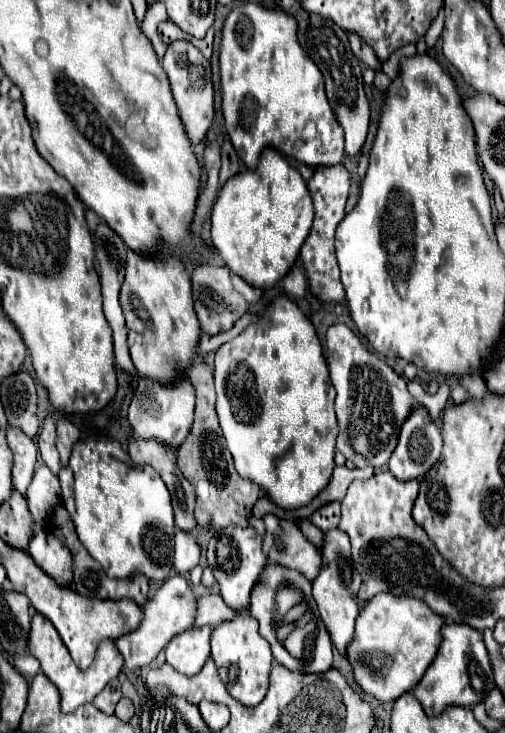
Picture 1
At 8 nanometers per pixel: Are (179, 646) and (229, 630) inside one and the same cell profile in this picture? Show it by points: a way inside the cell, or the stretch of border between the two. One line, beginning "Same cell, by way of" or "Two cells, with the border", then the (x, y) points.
Two cells, with the border (211, 658), (210, 637), (213, 628)

